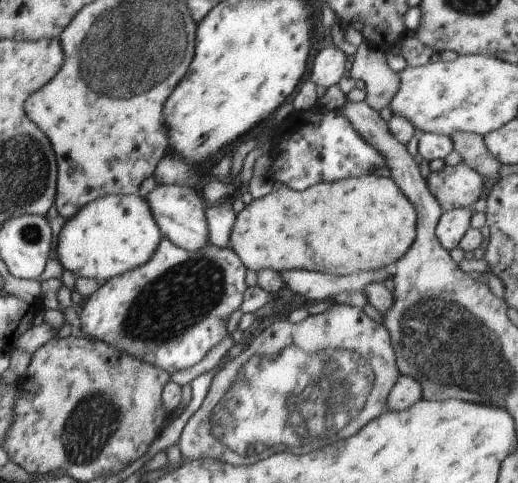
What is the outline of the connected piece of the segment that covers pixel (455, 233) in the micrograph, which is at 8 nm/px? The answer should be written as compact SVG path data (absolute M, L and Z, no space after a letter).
M472 206L444 211L439 218L435 233L439 243L449 252L458 247L465 233L470 228L473 217Z

